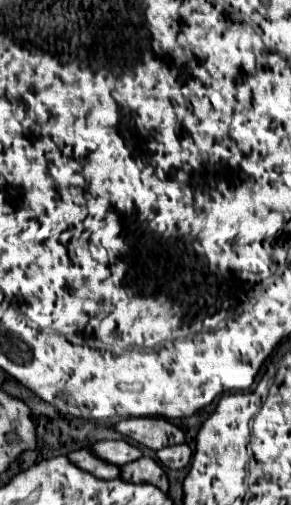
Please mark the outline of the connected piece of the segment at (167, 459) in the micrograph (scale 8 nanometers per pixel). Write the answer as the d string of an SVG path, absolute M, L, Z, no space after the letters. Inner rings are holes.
M182 443L182 445L172 445L172 447L156 451L156 457L168 469L182 469L182 467L186 467L190 463L192 451L190 451L190 447L186 443Z

